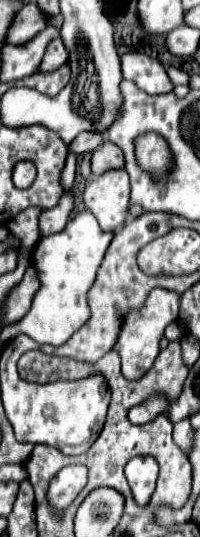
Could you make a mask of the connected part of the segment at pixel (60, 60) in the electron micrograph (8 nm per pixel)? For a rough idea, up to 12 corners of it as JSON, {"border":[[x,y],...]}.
{"border":[[57,37],[49,43],[39,71],[55,71],[67,63],[63,41]]}

